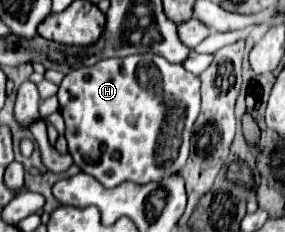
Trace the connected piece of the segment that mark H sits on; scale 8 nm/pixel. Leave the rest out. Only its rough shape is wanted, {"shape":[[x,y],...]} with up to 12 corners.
{"shape":[[155,54],[65,74],[69,154],[105,188],[179,174],[201,80]]}

